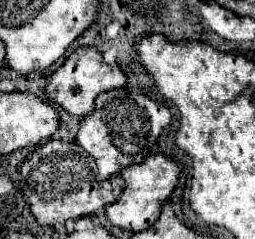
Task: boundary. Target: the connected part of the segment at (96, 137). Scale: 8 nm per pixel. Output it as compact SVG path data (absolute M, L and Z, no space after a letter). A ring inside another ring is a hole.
M127 89L105 91L95 99L95 111L81 121L81 127L79 127L79 133L77 133L77 143L95 159L97 169L99 169L97 181L105 181L111 175L115 175L119 169L123 169L127 165L133 165L133 163L139 163L147 155L155 153L157 151L157 137L169 125L169 121L171 121L171 111L161 101L149 99L145 95L137 95L137 99L135 99L131 95L131 91L127 91Z

